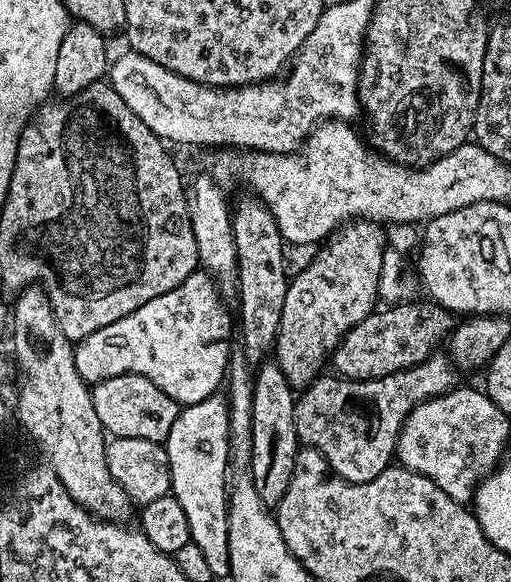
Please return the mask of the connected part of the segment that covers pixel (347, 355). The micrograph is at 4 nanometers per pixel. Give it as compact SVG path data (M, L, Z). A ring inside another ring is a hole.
M432 301L417 303L397 303L387 309L377 309L371 313L361 323L353 327L341 339L341 343L335 348L333 354L334 372L338 376L349 381L372 381L374 378L383 378L385 375L395 374L397 371L407 370L409 367L420 365L425 359L432 356L440 345L450 336L450 333L457 325L456 316L447 309L436 305Z

